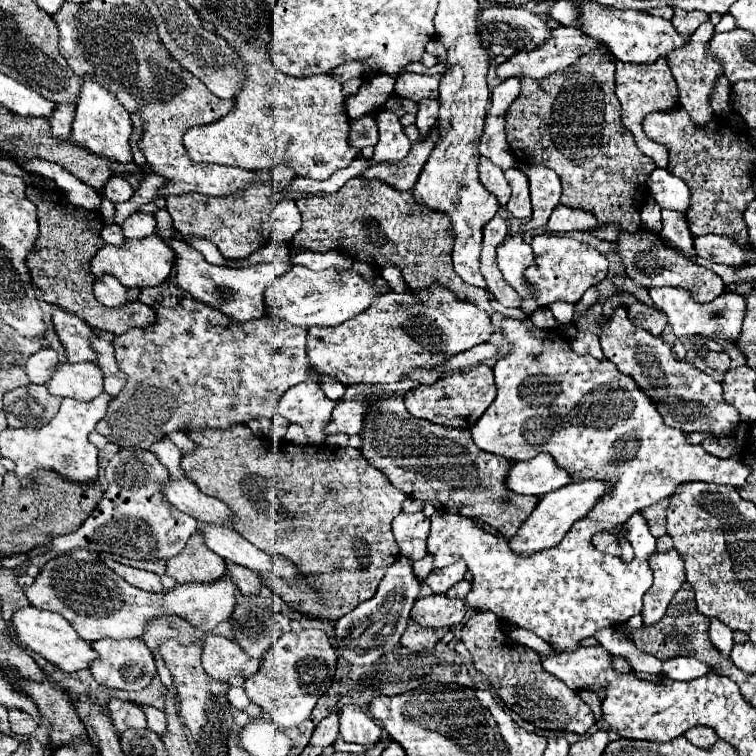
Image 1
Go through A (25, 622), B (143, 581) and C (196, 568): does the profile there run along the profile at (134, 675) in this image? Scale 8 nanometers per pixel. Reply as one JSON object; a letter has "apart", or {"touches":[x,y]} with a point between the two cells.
{"A":{"touches":[95,651]},"B":"apart","C":"apart"}

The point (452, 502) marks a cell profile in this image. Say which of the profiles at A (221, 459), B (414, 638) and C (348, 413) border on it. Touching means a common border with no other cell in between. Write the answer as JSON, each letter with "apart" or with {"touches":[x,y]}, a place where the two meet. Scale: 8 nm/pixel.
{"A":{"touches":[383,473]},"B":"apart","C":{"touches":[364,418]}}

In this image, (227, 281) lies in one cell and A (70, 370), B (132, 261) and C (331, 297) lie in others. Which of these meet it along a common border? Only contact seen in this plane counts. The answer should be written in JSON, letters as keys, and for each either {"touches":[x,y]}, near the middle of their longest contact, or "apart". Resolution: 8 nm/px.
{"A":"apart","B":{"touches":[172,250]},"C":{"touches":[270,286]}}

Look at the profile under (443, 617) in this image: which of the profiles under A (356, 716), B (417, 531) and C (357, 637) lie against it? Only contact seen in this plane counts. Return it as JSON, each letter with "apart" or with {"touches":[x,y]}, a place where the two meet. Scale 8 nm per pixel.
{"A":"apart","B":"apart","C":{"touches":[412,607]}}

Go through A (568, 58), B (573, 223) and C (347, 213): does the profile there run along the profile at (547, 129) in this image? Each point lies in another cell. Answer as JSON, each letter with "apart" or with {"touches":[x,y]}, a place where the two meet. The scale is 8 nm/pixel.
{"A":{"touches":[562,69]},"B":{"touches":[582,210]},"C":"apart"}

